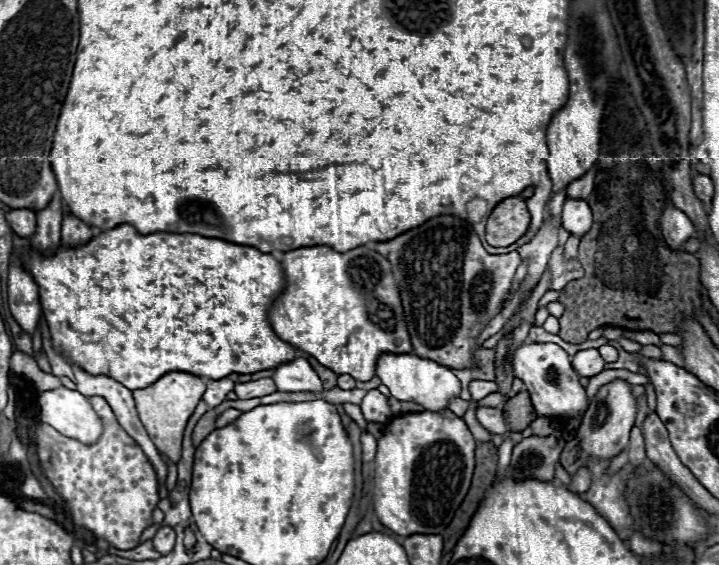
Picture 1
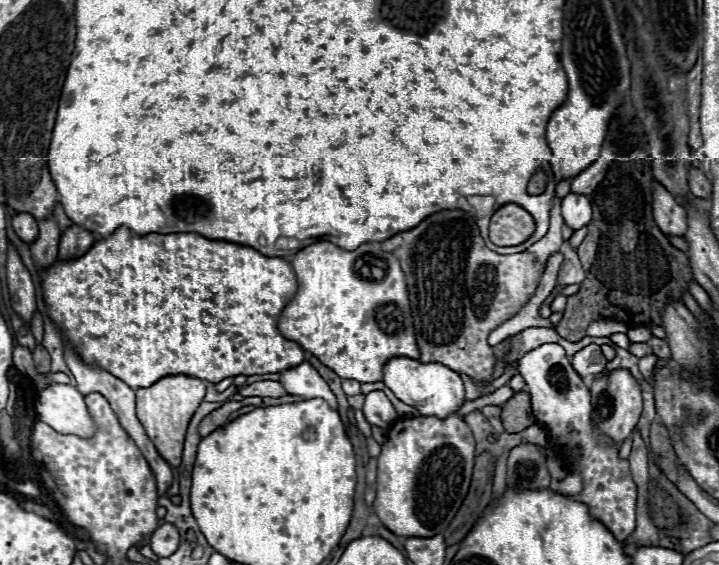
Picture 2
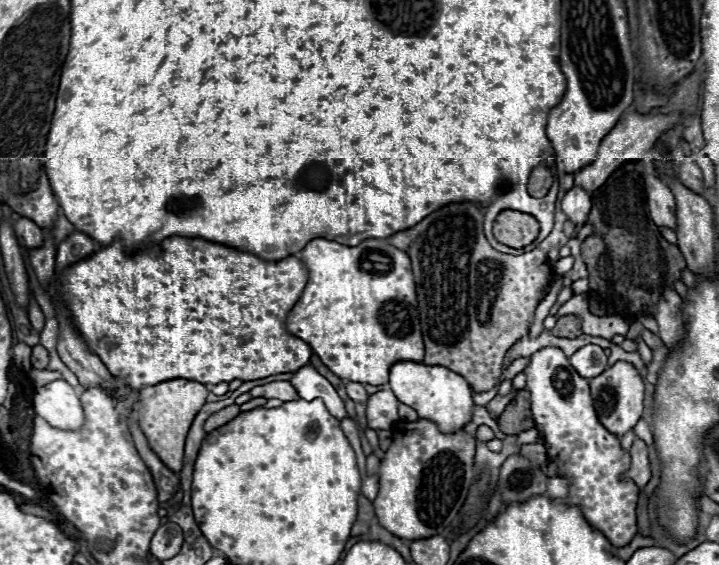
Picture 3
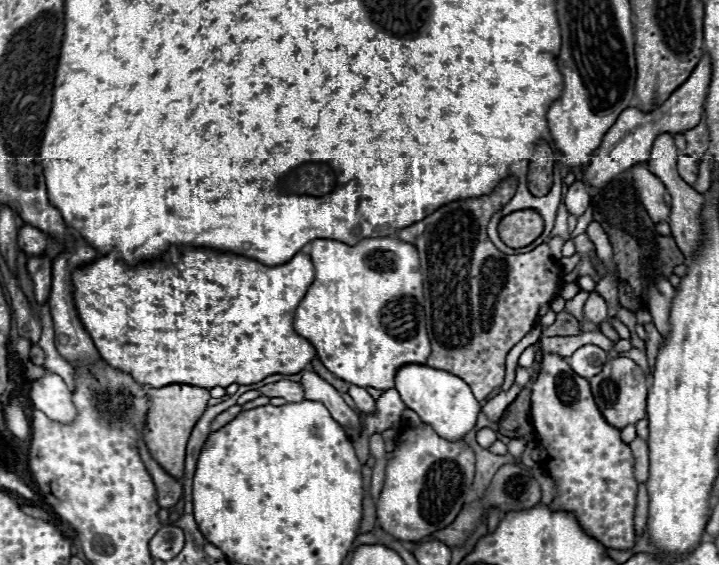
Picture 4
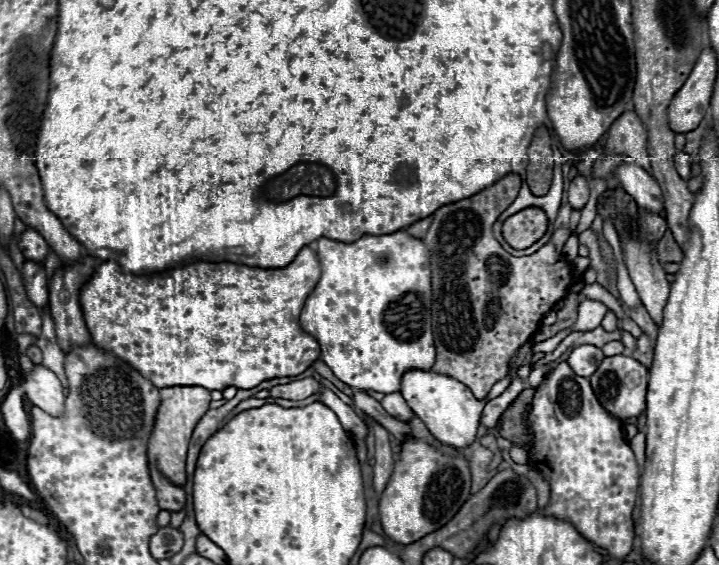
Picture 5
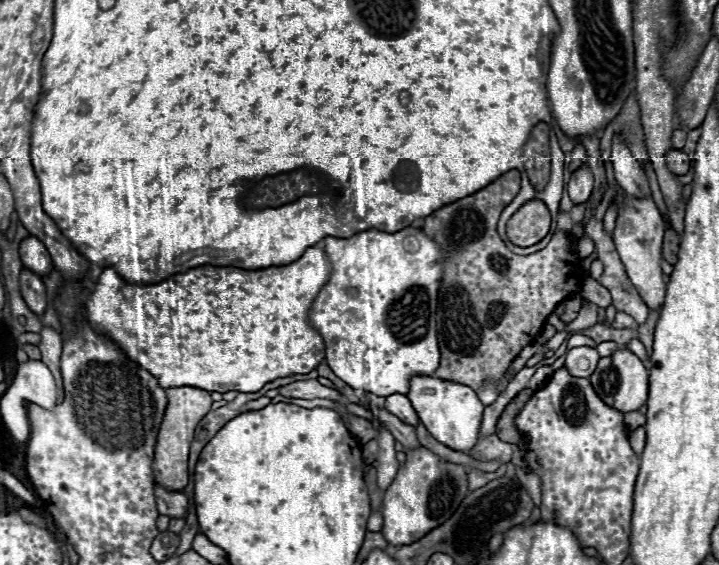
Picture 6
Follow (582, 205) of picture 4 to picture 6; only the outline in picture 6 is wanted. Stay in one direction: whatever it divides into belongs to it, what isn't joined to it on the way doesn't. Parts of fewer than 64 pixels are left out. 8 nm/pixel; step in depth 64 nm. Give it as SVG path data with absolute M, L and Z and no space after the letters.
M580 168L572 174L570 182L568 182L568 194L570 194L570 200L574 204L582 204L590 198L590 192L592 192L592 184L594 184L594 178L590 174L588 168Z

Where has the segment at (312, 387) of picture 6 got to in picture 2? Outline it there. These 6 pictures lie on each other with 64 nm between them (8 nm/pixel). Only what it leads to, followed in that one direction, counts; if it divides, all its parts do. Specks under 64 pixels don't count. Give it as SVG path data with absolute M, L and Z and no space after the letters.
M262 380L262 382L254 382L254 384L248 384L244 388L240 388L240 394L244 398L248 396L260 396L260 398L280 398L286 394L286 390L280 386L280 382L274 382L274 380Z

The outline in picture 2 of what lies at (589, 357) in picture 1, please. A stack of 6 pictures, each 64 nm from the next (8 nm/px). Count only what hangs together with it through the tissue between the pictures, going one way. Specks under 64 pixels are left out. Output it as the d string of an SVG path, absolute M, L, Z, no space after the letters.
M590 344L586 348L582 348L580 352L576 352L572 356L572 366L574 370L582 376L582 378L590 378L596 376L600 372L604 372L606 368L606 358L600 352L600 346Z

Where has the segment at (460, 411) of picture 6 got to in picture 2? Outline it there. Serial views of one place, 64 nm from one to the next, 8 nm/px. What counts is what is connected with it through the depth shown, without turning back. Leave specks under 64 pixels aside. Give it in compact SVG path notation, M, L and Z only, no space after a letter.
M404 356L390 358L384 368L382 368L382 380L384 384L394 392L398 400L402 400L408 406L418 408L422 416L436 416L436 418L446 418L448 414L456 414L458 406L466 400L464 398L464 384L458 376L458 372L440 366L436 362L420 362Z

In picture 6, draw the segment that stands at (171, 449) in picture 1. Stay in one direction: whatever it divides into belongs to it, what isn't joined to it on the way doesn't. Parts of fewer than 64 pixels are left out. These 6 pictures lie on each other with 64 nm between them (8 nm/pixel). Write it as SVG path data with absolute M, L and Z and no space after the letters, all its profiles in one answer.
M168 388L166 390L168 406L156 436L156 446L154 446L154 458L152 458L152 468L154 468L154 478L158 484L166 486L168 490L184 490L188 484L188 450L190 442L194 438L194 428L208 414L212 398L206 390L200 388Z

